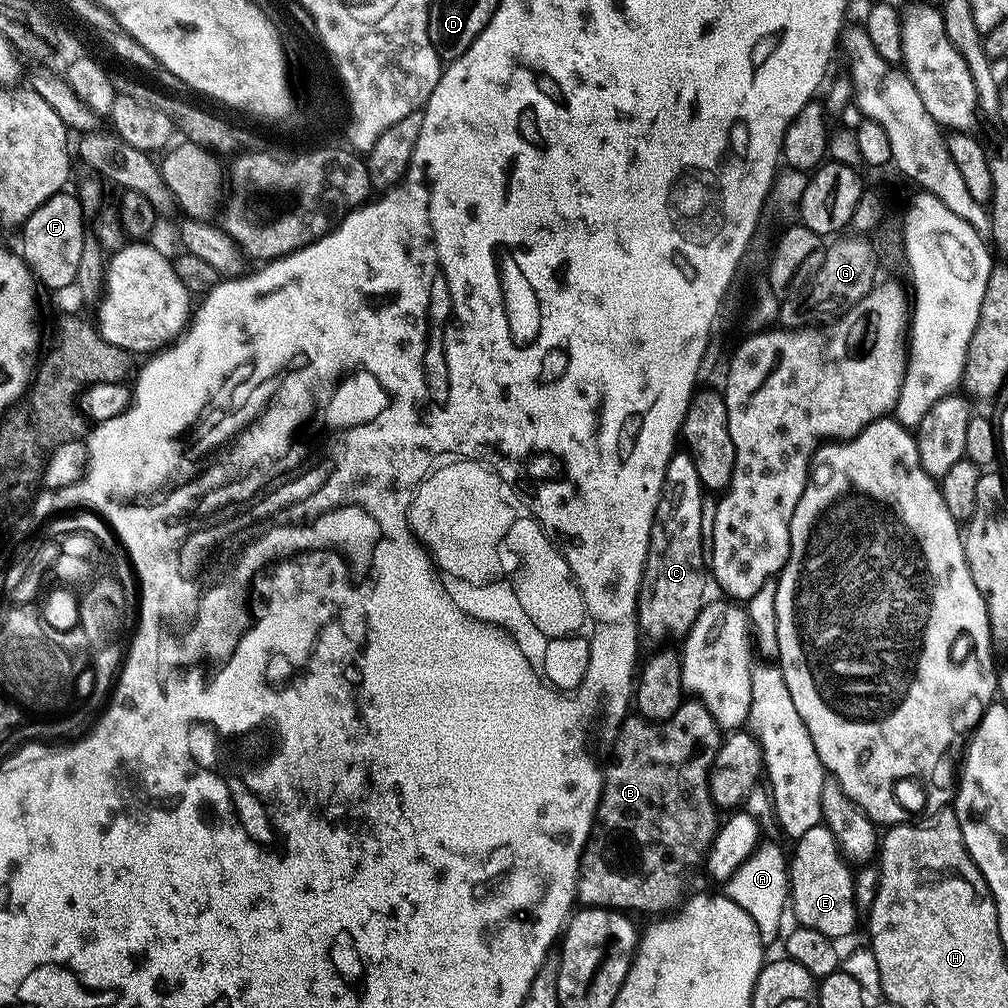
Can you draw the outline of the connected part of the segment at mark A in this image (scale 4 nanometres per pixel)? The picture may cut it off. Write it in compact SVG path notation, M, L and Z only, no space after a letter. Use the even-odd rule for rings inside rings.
M761 843L753 849L751 855L745 857L733 873L727 877L724 892L730 899L738 903L758 926L759 936L766 944L777 936L782 916L790 898L788 882L788 858L786 852L776 844Z

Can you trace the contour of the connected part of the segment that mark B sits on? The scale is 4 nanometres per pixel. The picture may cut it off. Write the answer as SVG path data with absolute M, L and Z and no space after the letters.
M692 698L687 702L681 703L680 708L665 720L653 722L644 719L639 714L632 714L619 725L616 730L612 744L612 757L608 764L603 765L602 775L604 785L600 791L600 804L596 807L596 823L592 825L592 832L588 835L588 845L585 846L583 854L580 855L580 873L576 879L576 898L581 905L589 908L614 908L617 910L629 910L633 908L636 912L656 912L652 914L664 914L669 910L675 909L681 903L680 896L680 875L687 868L692 867L700 860L705 859L706 853L712 846L712 840L718 831L717 807L712 803L709 793L708 776L713 768L716 751L719 750L722 741L722 732L716 720L704 708L699 700Z

